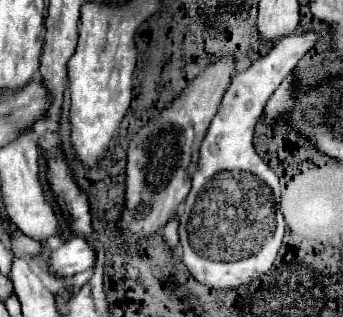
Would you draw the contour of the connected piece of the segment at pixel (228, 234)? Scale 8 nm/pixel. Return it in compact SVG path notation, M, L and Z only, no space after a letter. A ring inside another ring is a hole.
M315 30L303 34L291 34L277 40L277 44L265 56L255 60L245 72L239 72L233 78L229 92L223 96L219 110L207 128L207 134L199 148L197 170L191 178L193 186L189 196L185 198L183 214L179 216L179 242L183 250L183 264L187 266L187 270L197 282L209 288L231 290L249 284L251 280L261 278L277 258L277 252L283 242L283 232L285 232L285 220L279 210L279 196L281 196L279 178L255 152L251 142L253 128L259 116L263 114L263 106L269 100L269 96L295 68L295 64L315 48L317 42L319 42L319 34Z

